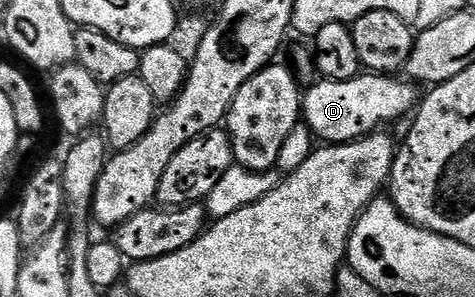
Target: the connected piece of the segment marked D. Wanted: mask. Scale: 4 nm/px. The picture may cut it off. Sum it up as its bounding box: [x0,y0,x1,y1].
[302,72,420,143]

